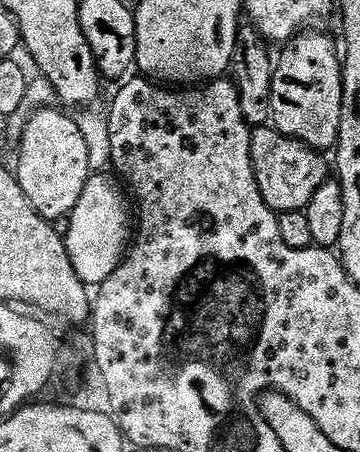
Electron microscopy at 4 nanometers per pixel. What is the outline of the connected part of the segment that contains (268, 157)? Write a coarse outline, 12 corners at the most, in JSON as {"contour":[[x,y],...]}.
{"contour":[[273,126],[251,130],[260,197],[302,211],[328,181],[327,156]]}

